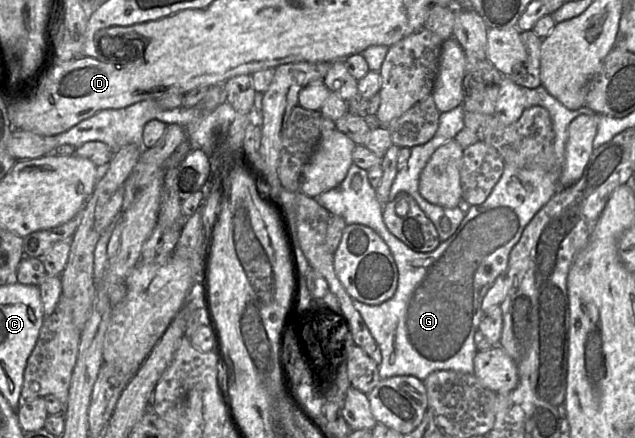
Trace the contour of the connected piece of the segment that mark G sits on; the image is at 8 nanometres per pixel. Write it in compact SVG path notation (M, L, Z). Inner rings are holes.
M542 85L537 88L526 88L522 87L524 97L525 97L525 109L532 107L532 106L541 106L548 110L553 130L555 133L554 138L554 156L552 158L552 165L551 167L534 167L534 168L520 168L512 164L506 164L504 165L504 171L489 194L489 196L486 198L486 200L477 205L470 206L470 209L466 213L464 219L461 221L460 225L458 226L457 230L454 232L454 234L448 238L446 241L441 242L440 245L432 252L427 253L421 253L416 252L409 248L406 244L404 244L401 240L399 240L397 237L395 237L386 227L384 221L383 221L383 204L378 199L376 195L376 190L371 186L369 179L368 179L368 172L365 169L360 168L356 164L352 164L347 172L346 177L344 180L335 188L328 190L327 192L322 193L316 198L317 202L324 208L326 208L332 216L341 216L346 221L347 225L349 224L362 224L365 226L370 227L373 229L389 246L390 251L393 255L393 258L395 260L395 263L397 265L398 270L398 284L397 289L394 293L394 295L388 299L387 301L378 304L378 305L369 305L365 304L363 302L360 302L358 300L353 299L353 306L354 308L359 312L362 319L364 320L366 326L368 327L372 337L376 341L377 345L380 348L382 361L379 364L378 372L381 379L387 379L392 376L403 376L403 375L412 375L418 378L419 380L423 381L430 373L434 371L439 370L452 370L464 374L473 374L474 372L474 357L476 353L478 352L475 343L474 343L474 335L478 330L478 326L481 320L481 317L483 315L483 310L481 308L481 304L483 301L483 298L485 297L488 290L493 285L496 278L500 275L505 274L507 267L508 267L508 259L511 249L514 247L514 245L519 241L519 239L522 236L522 233L526 227L526 225L530 222L530 220L534 217L534 215L556 194L556 192L560 189L558 185L558 178L561 173L561 168L564 163L565 159L565 147L566 142L568 138L568 127L570 123L578 116L585 115L585 114L594 114L590 108L587 106L583 106L578 110L570 110L566 108L564 105L562 105L555 97L553 97ZM359 175L361 176L362 183L361 187L359 189L354 189L352 187L352 179L354 176Z

